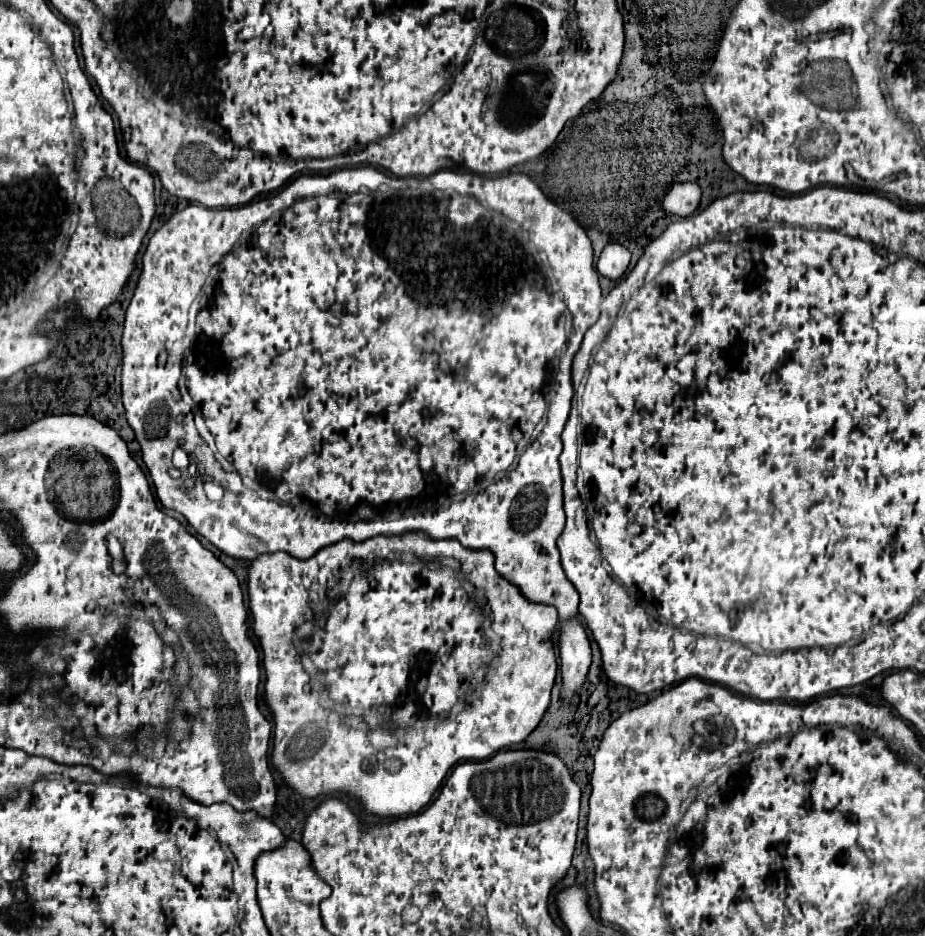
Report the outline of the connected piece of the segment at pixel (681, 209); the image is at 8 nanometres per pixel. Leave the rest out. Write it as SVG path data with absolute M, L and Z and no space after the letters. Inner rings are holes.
M676 182L670 186L666 196L662 198L662 210L666 214L676 214L676 216L690 216L698 204L700 204L700 188L692 182Z

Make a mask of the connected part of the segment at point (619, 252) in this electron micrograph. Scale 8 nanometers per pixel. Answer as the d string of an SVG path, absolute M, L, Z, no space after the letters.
M612 242L602 250L596 268L602 276L610 280L618 280L624 276L628 264L630 264L630 250L618 242Z

